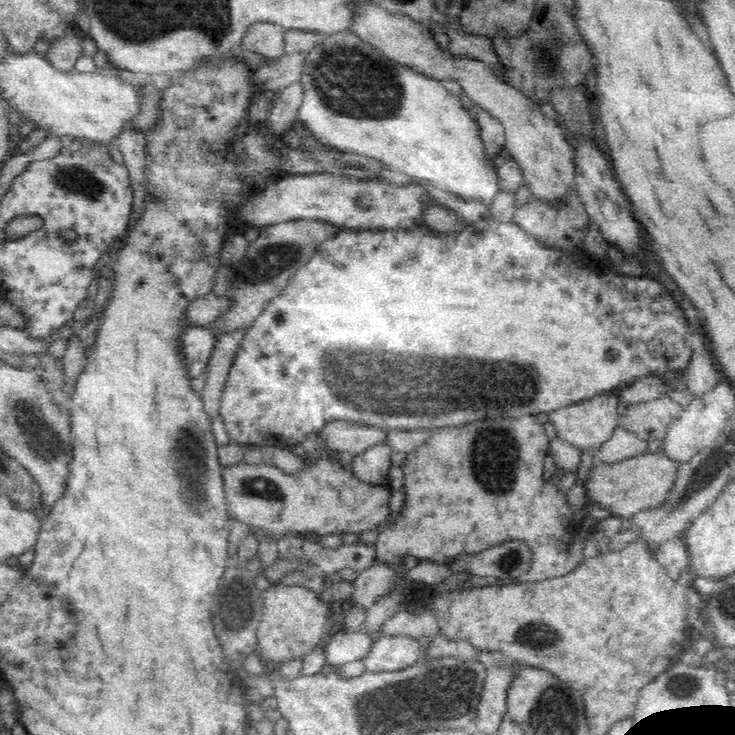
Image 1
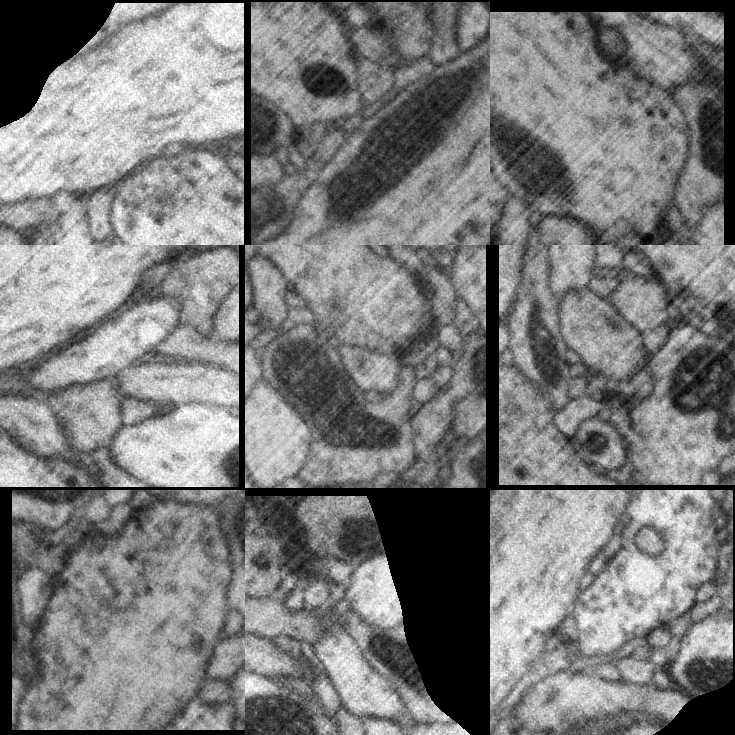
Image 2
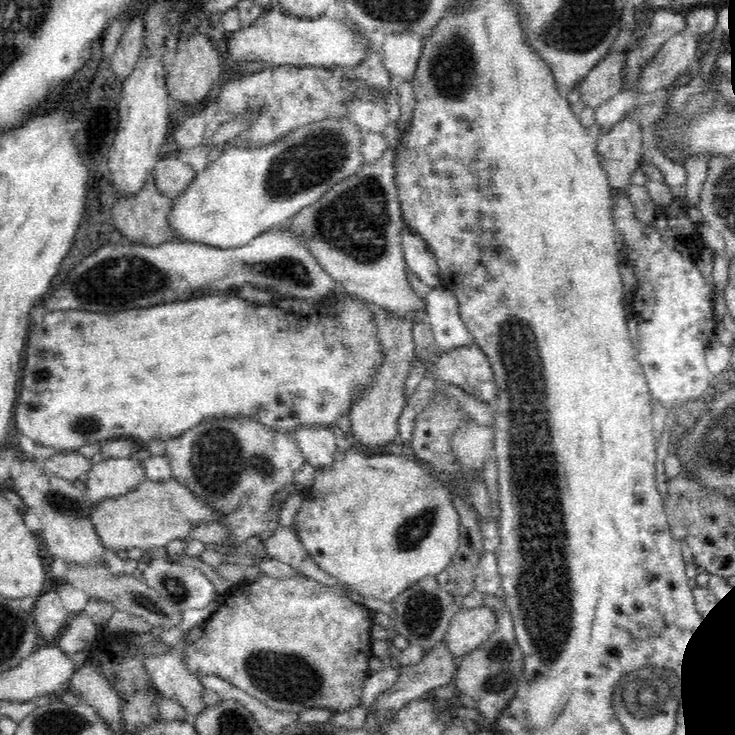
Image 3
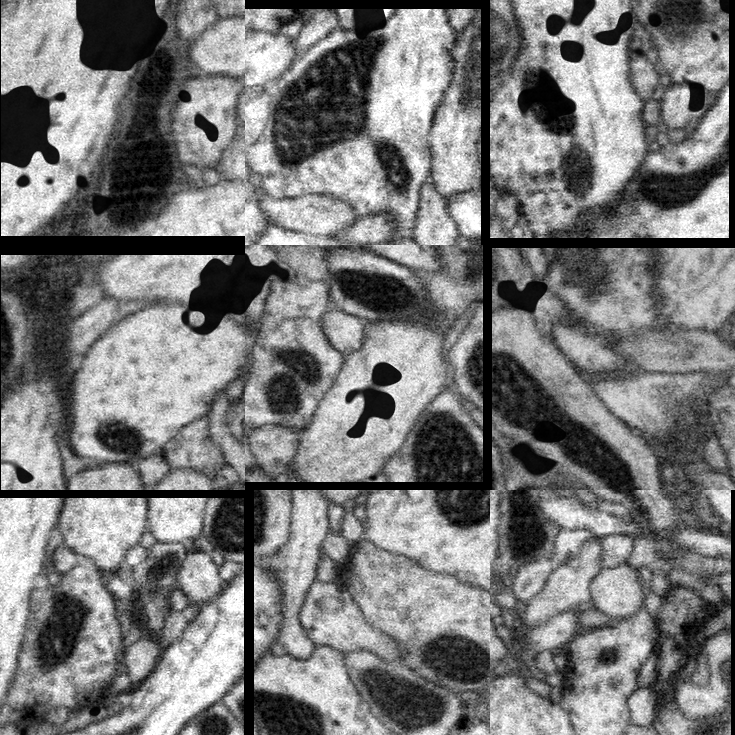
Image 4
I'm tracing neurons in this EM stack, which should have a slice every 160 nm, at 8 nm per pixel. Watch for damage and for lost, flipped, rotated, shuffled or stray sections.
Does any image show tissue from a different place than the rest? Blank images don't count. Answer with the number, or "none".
none

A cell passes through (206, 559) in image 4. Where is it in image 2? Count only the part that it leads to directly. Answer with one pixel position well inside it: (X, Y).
(269, 286)

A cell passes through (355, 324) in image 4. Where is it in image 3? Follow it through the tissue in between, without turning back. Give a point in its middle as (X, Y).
(318, 446)

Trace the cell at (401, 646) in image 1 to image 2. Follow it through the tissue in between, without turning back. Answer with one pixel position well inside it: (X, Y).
(371, 371)

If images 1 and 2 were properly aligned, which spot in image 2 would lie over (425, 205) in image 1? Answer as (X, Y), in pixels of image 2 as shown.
(652, 31)

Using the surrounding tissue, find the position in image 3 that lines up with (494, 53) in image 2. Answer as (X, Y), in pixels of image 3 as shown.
(185, 369)

